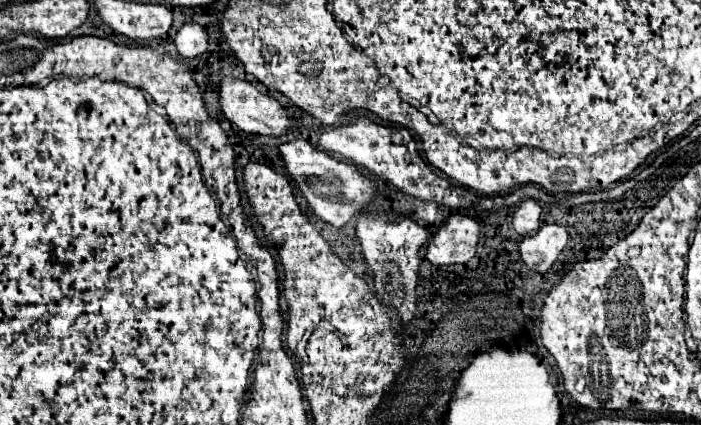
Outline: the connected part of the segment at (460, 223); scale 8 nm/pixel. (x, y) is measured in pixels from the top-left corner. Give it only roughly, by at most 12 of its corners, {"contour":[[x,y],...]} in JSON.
{"contour":[[451,215],[431,237],[425,257],[437,267],[475,255],[479,225]]}

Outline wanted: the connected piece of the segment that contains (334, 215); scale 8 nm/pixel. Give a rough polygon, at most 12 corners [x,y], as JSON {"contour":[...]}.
{"contour":[[305,139],[281,143],[313,213],[343,227],[375,185]]}

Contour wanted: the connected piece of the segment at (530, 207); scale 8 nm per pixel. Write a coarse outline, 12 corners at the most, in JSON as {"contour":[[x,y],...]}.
{"contour":[[533,199],[523,201],[513,223],[519,235],[541,227],[541,207]]}

